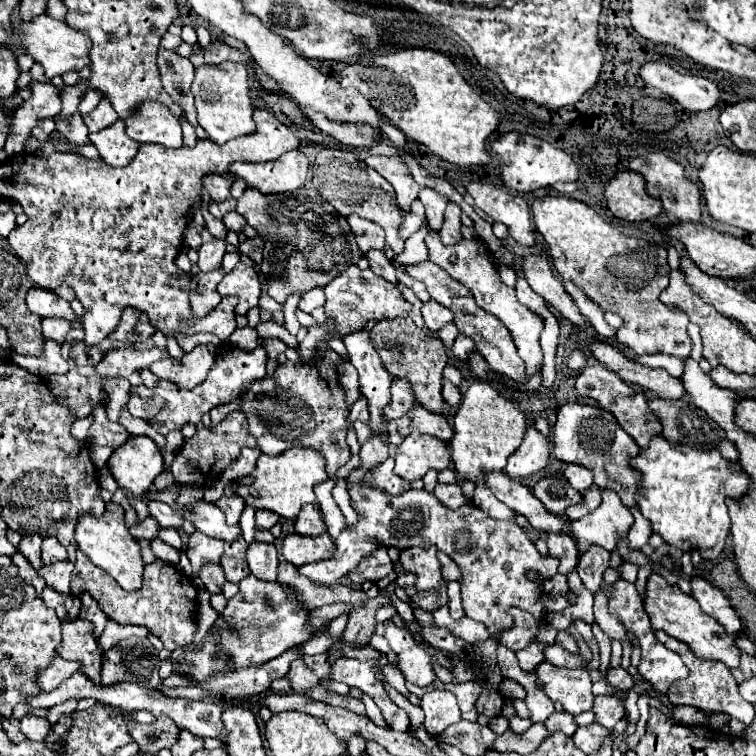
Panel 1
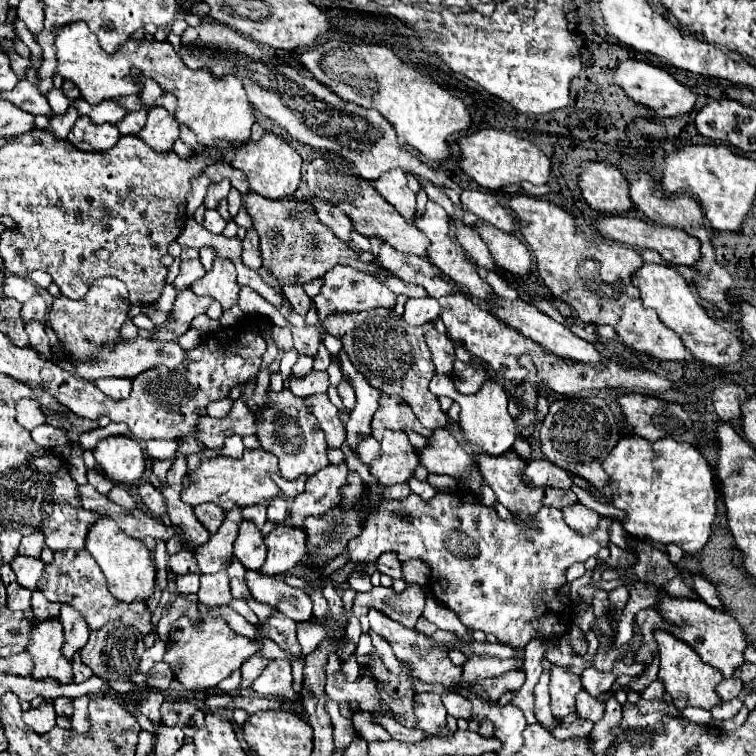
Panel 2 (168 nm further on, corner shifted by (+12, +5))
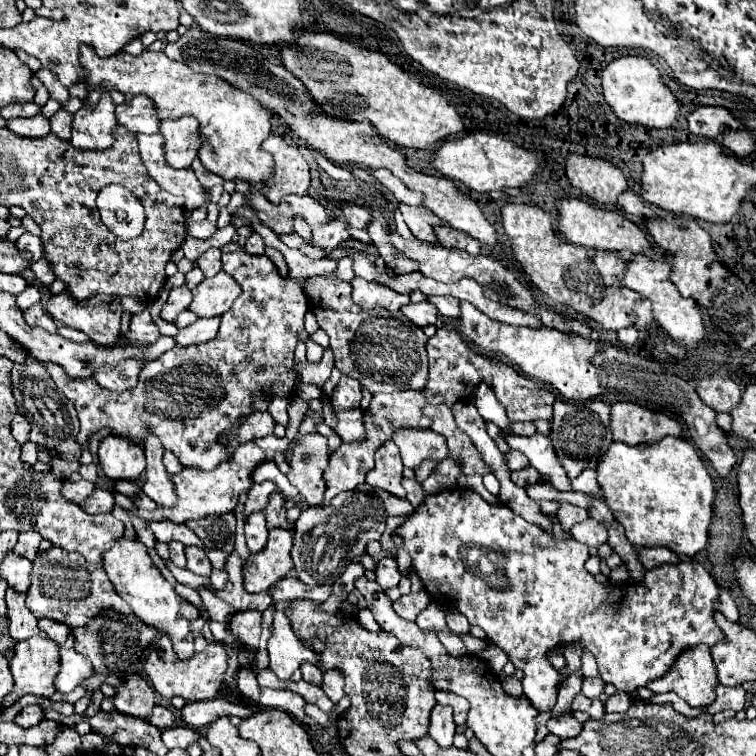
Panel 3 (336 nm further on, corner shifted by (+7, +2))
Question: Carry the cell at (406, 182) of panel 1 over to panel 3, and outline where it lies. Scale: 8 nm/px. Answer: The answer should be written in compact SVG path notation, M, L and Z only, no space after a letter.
M399 203L397 207L403 213L403 219L405 219L407 227L411 229L411 233L417 239L437 243L437 237L433 233L433 225L443 223L441 219L437 219L437 215L427 211L427 207L411 207L411 205L405 205L405 203Z

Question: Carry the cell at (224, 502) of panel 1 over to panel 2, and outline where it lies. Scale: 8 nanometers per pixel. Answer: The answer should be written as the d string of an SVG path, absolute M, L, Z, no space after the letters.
M200 504L194 508L194 514L196 518L200 520L200 524L210 532L210 534L216 534L220 524L224 522L224 510L222 508L216 508L214 504Z

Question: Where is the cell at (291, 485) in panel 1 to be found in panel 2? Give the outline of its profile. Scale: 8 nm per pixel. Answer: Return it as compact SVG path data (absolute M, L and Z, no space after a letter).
M262 448L244 450L240 460L232 460L228 456L216 456L212 460L204 458L194 472L188 472L188 488L182 490L182 500L190 506L212 502L226 512L234 506L244 508L260 500L272 500L280 494L280 490L270 480L268 472L278 472L278 458Z

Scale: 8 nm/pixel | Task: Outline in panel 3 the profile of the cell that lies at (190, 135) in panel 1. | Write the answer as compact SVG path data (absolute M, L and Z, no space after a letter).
M219 271L215 277L203 279L195 287L189 309L199 317L223 315L231 309L237 295L241 295L239 283L231 275L225 275L225 271Z

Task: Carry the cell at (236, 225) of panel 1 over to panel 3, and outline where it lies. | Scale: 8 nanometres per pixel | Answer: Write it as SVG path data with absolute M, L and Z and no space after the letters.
M207 219L205 221L199 221L199 223L189 223L187 225L187 233L191 235L191 237L197 237L197 239L207 239L207 237L211 237L213 233L217 231L217 225L215 223L209 223Z

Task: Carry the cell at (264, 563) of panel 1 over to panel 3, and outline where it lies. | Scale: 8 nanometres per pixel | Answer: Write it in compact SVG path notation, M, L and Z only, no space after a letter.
M263 511L251 513L245 521L245 537L247 537L247 547L249 551L255 555L257 551L261 551L267 543L267 527L265 527L265 515Z

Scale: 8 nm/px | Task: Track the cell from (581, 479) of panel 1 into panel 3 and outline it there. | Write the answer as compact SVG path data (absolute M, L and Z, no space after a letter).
M525 467L525 469L513 471L513 473L511 473L511 479L513 479L513 483L517 483L519 487L527 487L527 485L539 483L539 481L541 481L541 475L539 475L533 467Z

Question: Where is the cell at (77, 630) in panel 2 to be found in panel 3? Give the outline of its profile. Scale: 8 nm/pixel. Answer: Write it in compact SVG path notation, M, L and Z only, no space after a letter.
M69 631L69 637L61 647L61 671L55 679L55 687L59 693L71 693L79 685L79 681L89 675L93 675L93 665L89 663L89 659L75 651L73 633Z

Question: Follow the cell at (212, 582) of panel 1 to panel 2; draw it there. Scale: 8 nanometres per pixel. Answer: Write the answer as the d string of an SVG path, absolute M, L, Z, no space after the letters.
M180 550L178 554L172 554L170 560L168 560L168 566L170 570L176 574L176 576L182 576L182 574L192 574L196 572L196 558L192 556L190 550Z

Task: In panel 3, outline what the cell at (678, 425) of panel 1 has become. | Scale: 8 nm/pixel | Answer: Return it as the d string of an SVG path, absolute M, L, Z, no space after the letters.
M621 401L611 407L611 431L613 441L627 445L657 443L667 435L683 437L683 427L677 419L631 401Z

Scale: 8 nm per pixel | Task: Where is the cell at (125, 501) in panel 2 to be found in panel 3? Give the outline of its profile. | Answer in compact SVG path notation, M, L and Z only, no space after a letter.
M97 489L83 505L81 505L87 513L97 515L97 513L111 513L111 509L115 507L115 497L111 491L107 489Z

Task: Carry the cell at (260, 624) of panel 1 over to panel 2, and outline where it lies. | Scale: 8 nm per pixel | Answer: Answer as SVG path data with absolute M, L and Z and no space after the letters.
M182 616L178 618L172 628L168 640L172 646L164 654L164 662L172 668L174 678L186 688L186 690L210 690L220 684L220 680L228 678L236 668L242 666L242 662L256 654L260 650L260 644L256 644L252 638L240 636L234 630L228 628L228 624L222 618L200 618L200 632L192 628L192 622Z

